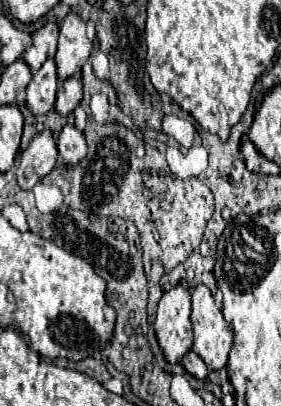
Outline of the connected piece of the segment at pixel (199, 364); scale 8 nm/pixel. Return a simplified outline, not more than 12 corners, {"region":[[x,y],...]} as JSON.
{"region":[[187,352],[181,364],[197,380],[207,380],[209,370],[195,352]]}

